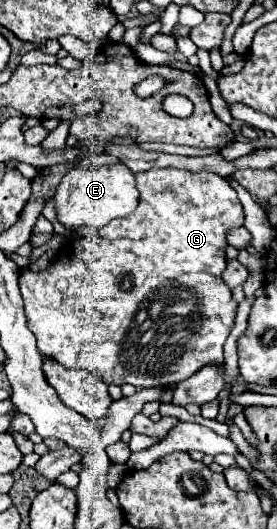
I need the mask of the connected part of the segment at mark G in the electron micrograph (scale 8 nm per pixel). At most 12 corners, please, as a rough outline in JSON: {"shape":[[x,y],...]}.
{"shape":[[225,177],[139,205],[19,277],[41,355],[167,387],[223,361],[245,221]]}

